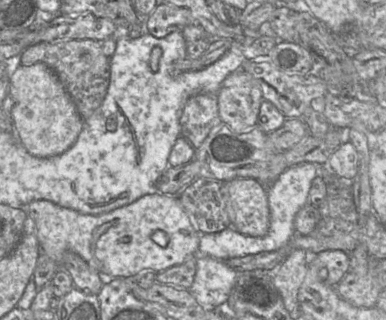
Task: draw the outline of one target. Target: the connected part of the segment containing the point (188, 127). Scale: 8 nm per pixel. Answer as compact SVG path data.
M198 94L184 104L179 118L181 135L198 149L211 130L224 124L218 113L217 94Z

